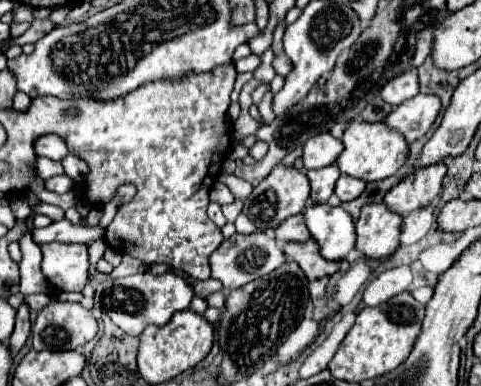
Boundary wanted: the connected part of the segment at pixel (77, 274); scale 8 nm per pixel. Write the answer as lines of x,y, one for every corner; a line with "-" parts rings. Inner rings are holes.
48,243
40,247
44,253
42,273
60,291
82,291
86,285
90,259
88,247
82,243

